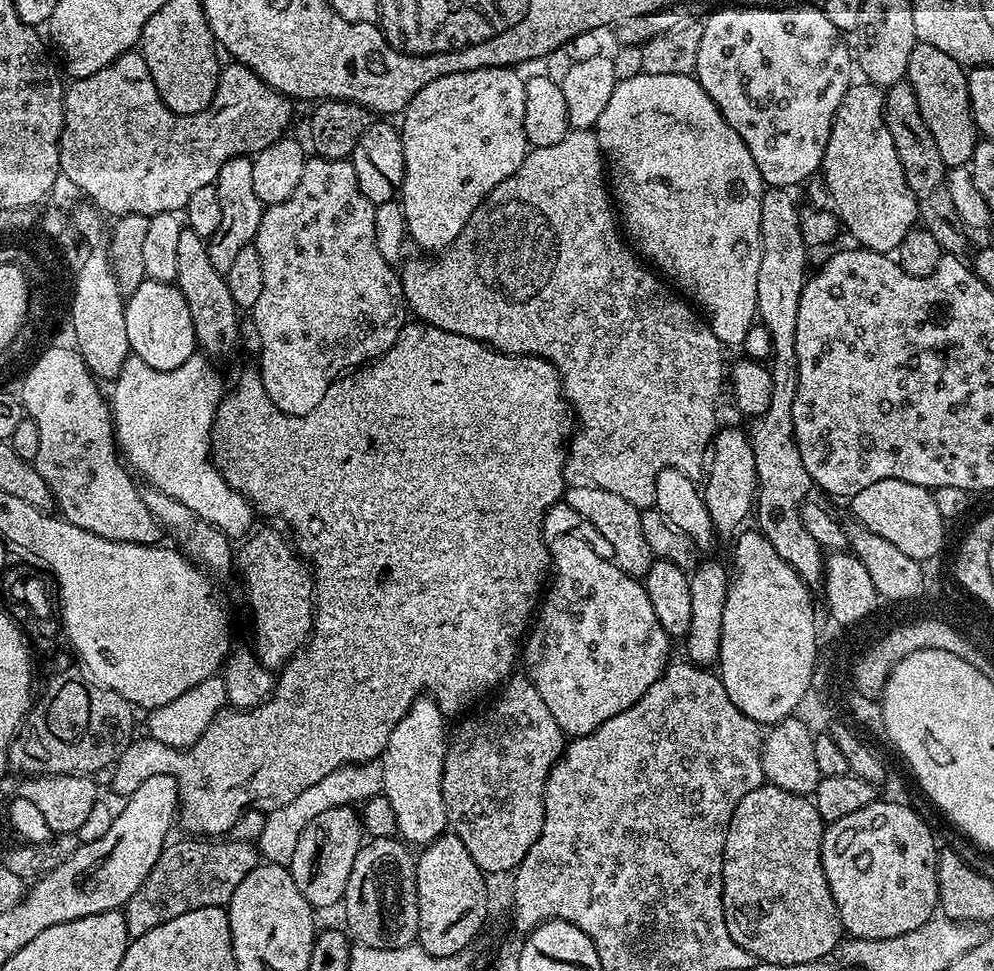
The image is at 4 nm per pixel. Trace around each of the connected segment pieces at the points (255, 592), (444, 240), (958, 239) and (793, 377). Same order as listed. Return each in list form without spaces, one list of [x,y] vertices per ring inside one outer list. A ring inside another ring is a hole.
[[[257,527],[235,549],[234,568],[244,579],[244,588],[248,591],[248,600],[252,603],[252,620],[256,623],[256,644],[254,651],[269,670],[279,670],[288,665],[288,661],[304,647],[314,627],[314,577],[307,560],[296,551],[293,541],[283,531],[276,528]]]
[[[473,66],[465,72],[446,72],[438,78],[425,82],[421,88],[416,89],[408,103],[403,105],[402,117],[404,116],[404,121],[399,121],[398,127],[402,138],[402,154],[406,158],[406,174],[398,193],[398,199],[406,214],[407,239],[411,243],[413,240],[418,247],[425,248],[428,251],[425,253],[439,254],[445,248],[449,248],[458,238],[458,234],[462,234],[462,226],[466,226],[470,214],[474,214],[474,210],[478,210],[478,206],[490,194],[490,190],[494,190],[494,186],[498,186],[498,182],[506,182],[506,178],[513,176],[518,170],[518,166],[522,166],[522,162],[527,158],[530,145],[524,129],[524,115],[526,114],[525,77],[523,75],[519,76],[516,72],[519,71],[512,66],[507,68]]]
[[[902,79],[886,88],[884,93],[884,121],[894,138],[895,150],[902,162],[903,173],[906,174],[907,185],[915,196],[918,206],[919,223],[938,241],[938,246],[947,255],[965,255],[968,246],[968,230],[957,216],[951,201],[948,186],[947,168],[942,162],[942,156],[935,145],[926,122],[918,110],[918,97],[908,85],[907,79]]]
[[[765,187],[762,198],[762,262],[758,262],[758,306],[759,323],[770,334],[772,355],[770,367],[774,394],[770,394],[770,406],[766,414],[751,421],[750,439],[754,450],[756,467],[756,503],[754,520],[762,533],[778,550],[778,558],[786,562],[809,586],[820,586],[824,582],[826,552],[814,540],[813,535],[802,526],[800,505],[814,485],[806,466],[802,466],[802,454],[794,434],[794,398],[798,394],[798,302],[810,275],[808,256],[810,250],[802,242],[800,229],[801,209],[796,209],[796,200],[787,188]]]

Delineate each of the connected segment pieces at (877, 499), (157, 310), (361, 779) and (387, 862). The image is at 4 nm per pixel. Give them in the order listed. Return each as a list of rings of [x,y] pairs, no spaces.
[[[883,480],[874,482],[874,486],[866,486],[866,490],[858,490],[858,494],[850,497],[850,504],[856,515],[853,516],[855,523],[876,534],[888,536],[889,540],[896,541],[896,546],[915,558],[930,559],[945,551],[940,542],[940,518],[929,489],[901,480]]]
[[[146,278],[138,290],[127,293],[124,317],[128,351],[142,358],[146,366],[154,366],[154,370],[178,370],[182,362],[197,355],[194,318],[190,318],[190,306],[186,306],[186,298],[182,298],[182,290],[178,290],[175,283]]]
[[[380,759],[368,760],[362,764],[344,764],[338,770],[326,774],[321,781],[316,782],[309,789],[304,790],[286,806],[271,809],[266,814],[266,825],[257,835],[256,844],[261,857],[271,864],[291,865],[294,856],[294,846],[301,837],[302,830],[306,828],[326,810],[343,808],[351,804],[363,803],[370,797],[383,793],[384,779],[383,767]]]
[[[377,836],[361,843],[342,901],[344,920],[348,923],[346,928],[355,943],[375,948],[401,948],[417,939],[417,857],[408,851],[407,843],[387,836]]]

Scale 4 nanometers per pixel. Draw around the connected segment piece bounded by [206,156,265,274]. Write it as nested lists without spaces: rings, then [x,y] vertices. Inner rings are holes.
[[[235,156],[218,170],[215,182],[218,203],[222,210],[222,222],[218,222],[218,230],[207,237],[208,253],[214,270],[226,274],[238,253],[249,247],[258,234],[258,222],[262,222],[265,205],[260,203],[258,194],[254,194],[254,181],[252,177],[252,162],[247,156]]]

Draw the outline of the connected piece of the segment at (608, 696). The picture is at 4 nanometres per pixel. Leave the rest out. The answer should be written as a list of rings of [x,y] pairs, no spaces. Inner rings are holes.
[[[561,502],[554,505],[544,516],[542,522],[544,541],[548,547],[550,568],[553,573],[556,571],[556,577],[552,580],[552,589],[549,592],[547,589],[543,593],[538,604],[538,611],[534,616],[534,623],[522,644],[522,664],[524,660],[525,668],[523,671],[538,690],[538,694],[542,694],[542,702],[546,702],[550,714],[554,714],[554,722],[558,722],[560,729],[572,738],[585,736],[598,730],[598,726],[602,726],[602,722],[606,722],[610,718],[614,718],[614,714],[622,714],[622,710],[634,706],[634,702],[638,702],[638,698],[642,698],[642,694],[646,694],[646,690],[650,690],[650,686],[654,686],[654,682],[658,682],[658,678],[670,663],[670,657],[668,657],[670,637],[666,634],[666,630],[662,630],[662,622],[658,622],[658,614],[654,614],[654,606],[650,606],[650,598],[646,594],[643,583],[637,577],[626,574],[605,553],[604,557],[602,553],[595,552],[591,542],[580,537],[579,528],[582,528],[580,515],[574,510],[570,510],[570,506],[566,503]]]

